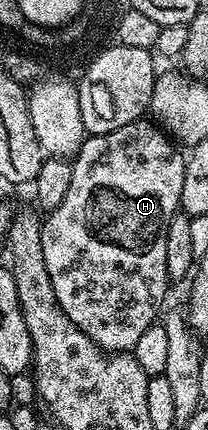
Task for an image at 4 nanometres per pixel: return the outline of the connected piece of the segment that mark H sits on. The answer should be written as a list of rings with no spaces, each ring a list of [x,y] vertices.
[[[139,119],[120,127],[116,131],[108,131],[108,135],[90,135],[80,147],[78,156],[73,158],[71,182],[64,201],[54,210],[45,214],[42,221],[42,242],[44,243],[44,267],[48,267],[48,279],[52,279],[52,291],[56,291],[56,303],[96,343],[108,353],[130,353],[140,340],[140,335],[148,331],[159,320],[158,296],[162,293],[162,284],[167,284],[166,264],[164,263],[164,243],[168,243],[168,223],[180,209],[180,191],[184,191],[184,167],[186,157],[179,146],[153,120]]]

